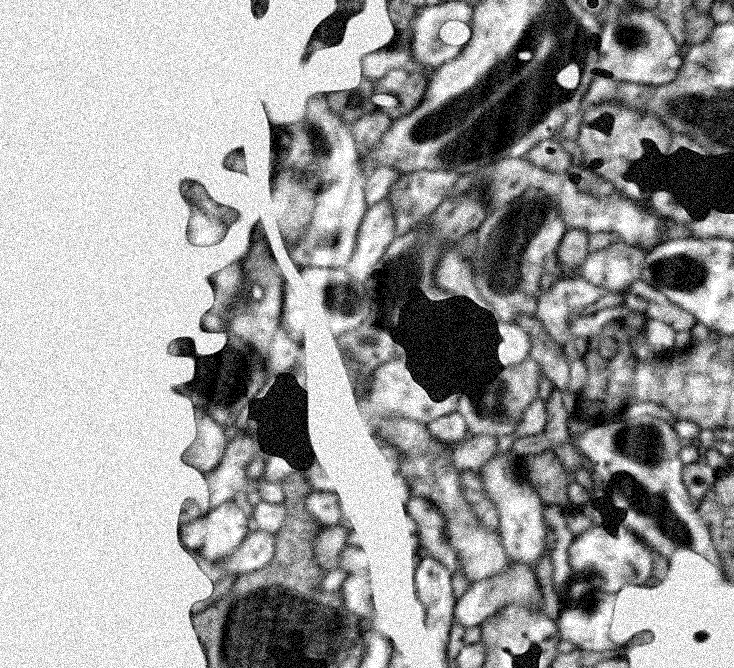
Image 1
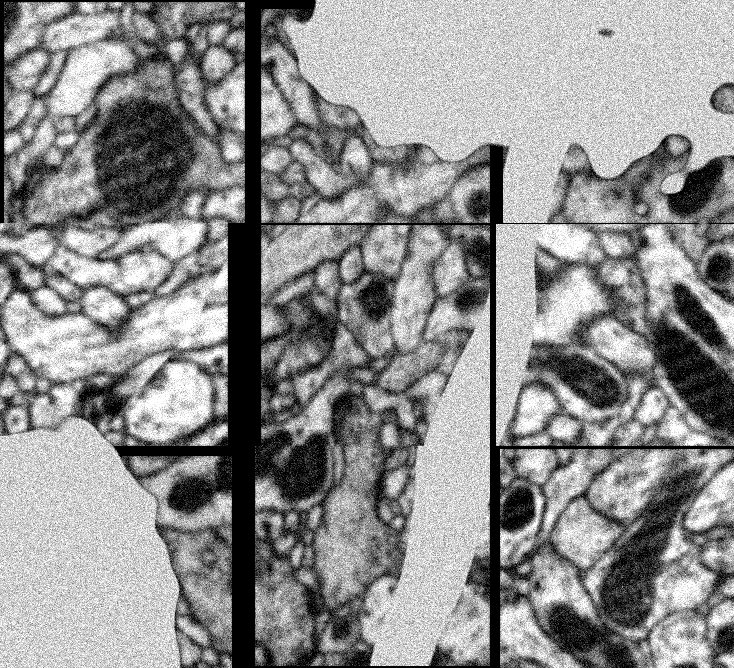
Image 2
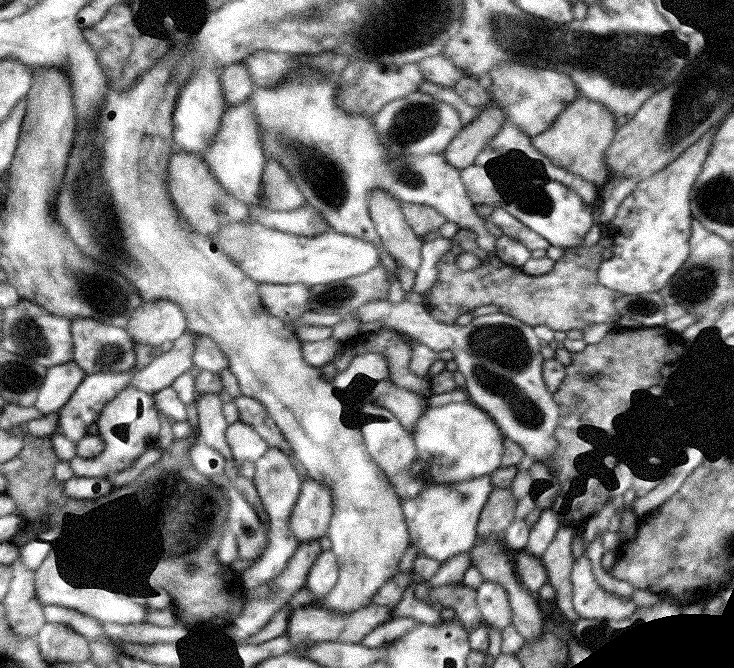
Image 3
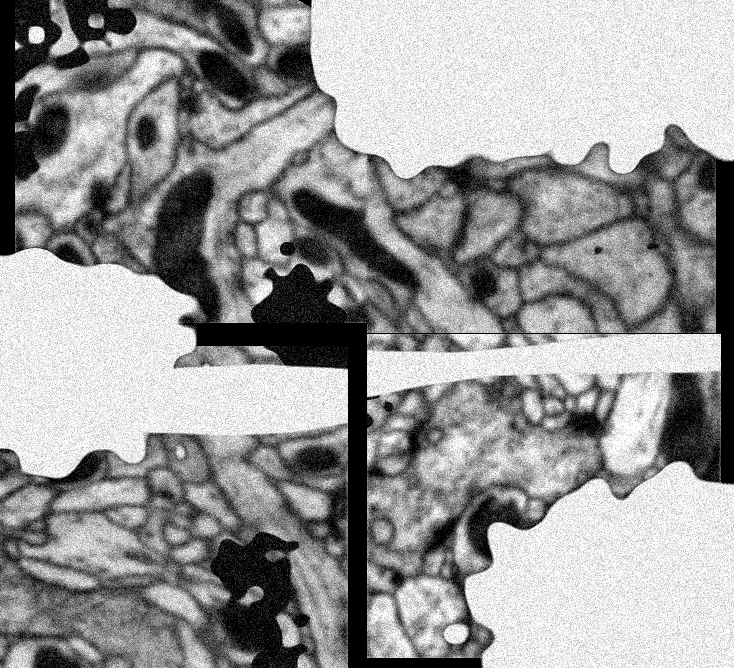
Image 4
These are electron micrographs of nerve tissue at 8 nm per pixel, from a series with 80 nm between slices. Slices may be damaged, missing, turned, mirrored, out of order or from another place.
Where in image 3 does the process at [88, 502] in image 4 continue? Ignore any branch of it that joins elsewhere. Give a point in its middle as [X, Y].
[162, 372]

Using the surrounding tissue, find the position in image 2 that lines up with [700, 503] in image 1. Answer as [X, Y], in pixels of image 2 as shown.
[218, 534]

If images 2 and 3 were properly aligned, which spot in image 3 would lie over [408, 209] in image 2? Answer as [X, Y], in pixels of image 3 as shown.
[238, 287]

